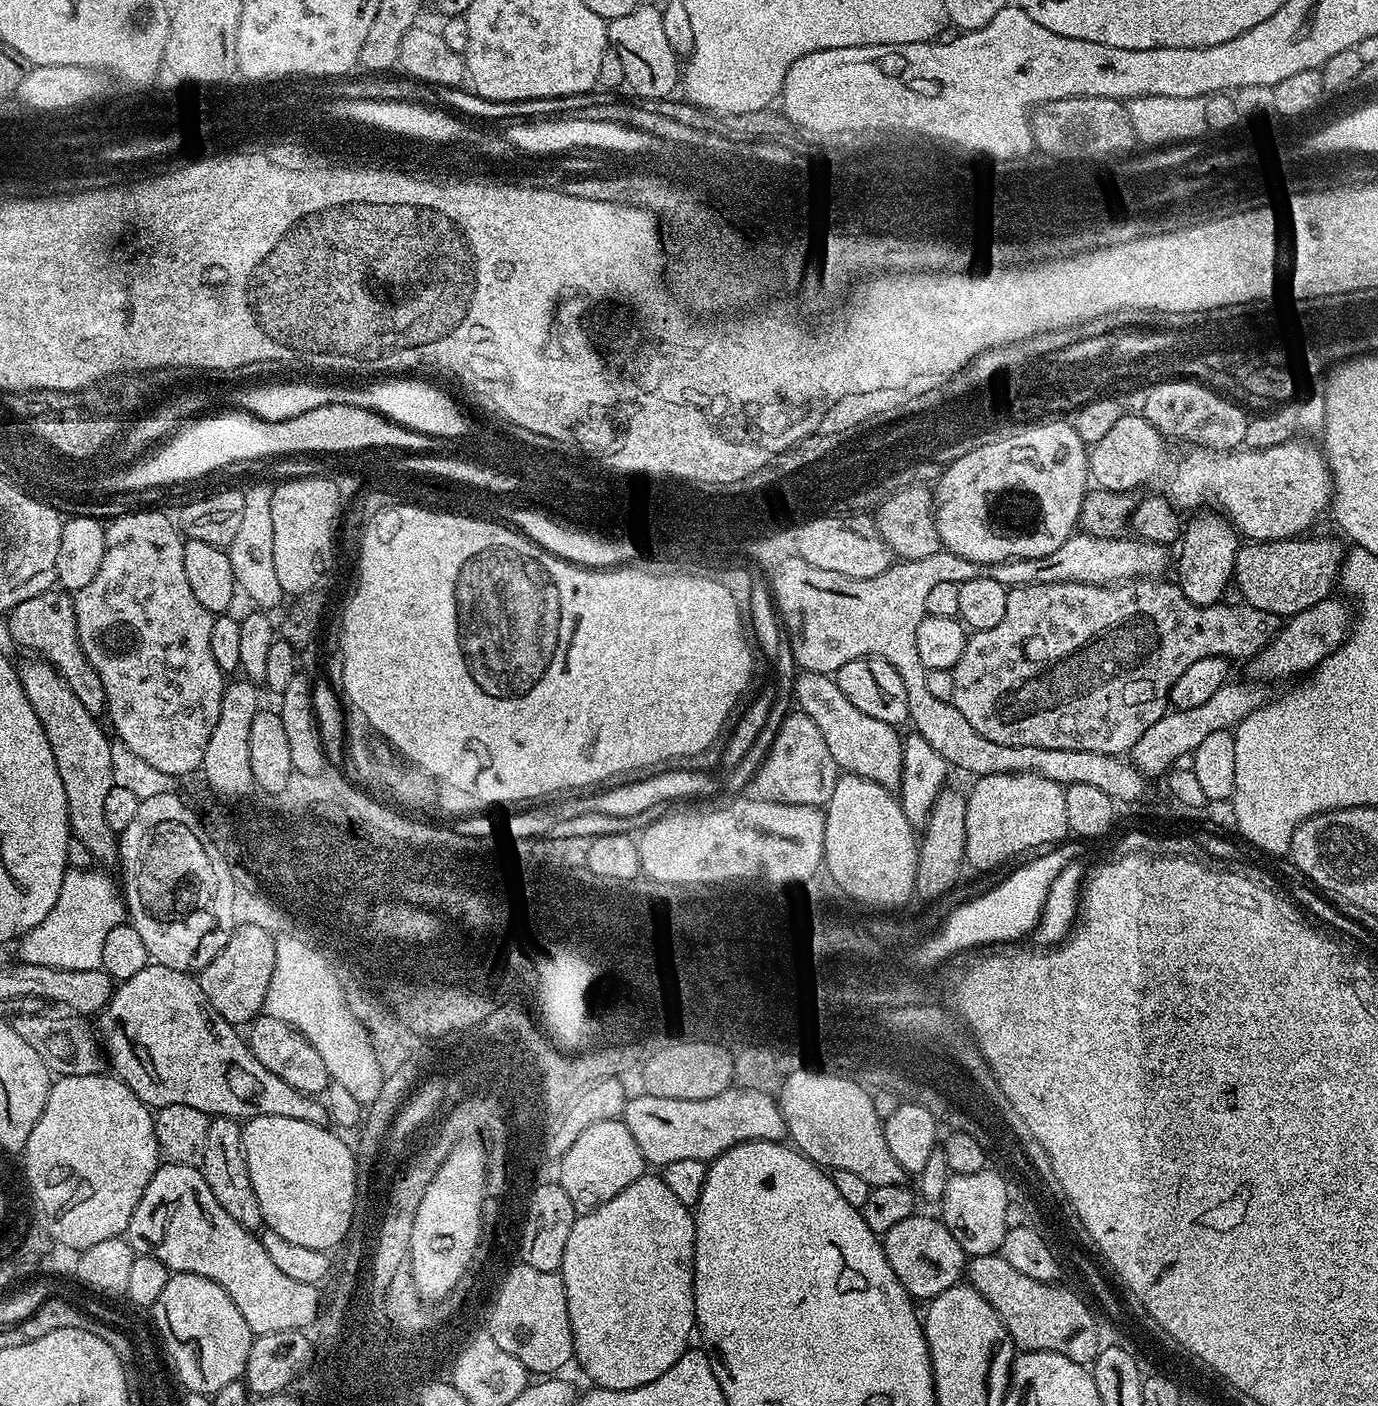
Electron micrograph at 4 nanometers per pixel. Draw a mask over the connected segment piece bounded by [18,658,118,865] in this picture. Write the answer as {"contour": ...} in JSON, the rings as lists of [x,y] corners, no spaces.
{"contour":[[[39,658],[19,661],[18,671],[22,690],[30,698],[30,706],[46,730],[50,750],[54,750],[54,762],[62,778],[62,790],[66,790],[68,803],[68,827],[71,835],[80,839],[80,844],[101,865],[115,865],[118,860],[117,833],[106,826],[106,794],[110,794],[114,777],[112,777],[112,744],[109,733],[100,729],[101,721],[78,702],[74,690],[54,671],[51,664]]]}

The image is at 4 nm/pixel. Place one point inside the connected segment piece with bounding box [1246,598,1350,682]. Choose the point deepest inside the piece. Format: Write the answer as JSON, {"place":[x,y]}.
{"place":[1305,639]}

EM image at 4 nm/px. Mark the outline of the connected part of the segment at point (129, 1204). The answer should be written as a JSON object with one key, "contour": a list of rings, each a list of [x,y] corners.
{"contour":[[[115,1075],[108,1076],[62,1076],[59,1077],[49,1087],[46,1106],[34,1126],[30,1130],[30,1138],[23,1146],[22,1157],[24,1156],[24,1176],[28,1179],[28,1188],[31,1191],[40,1192],[40,1200],[44,1200],[44,1208],[48,1208],[48,1216],[52,1216],[52,1232],[55,1236],[60,1237],[60,1246],[67,1248],[76,1248],[83,1250],[90,1246],[96,1245],[97,1242],[106,1242],[106,1238],[115,1236],[124,1236],[130,1226],[130,1218],[150,1182],[150,1178],[155,1174],[157,1168],[162,1163],[159,1146],[156,1143],[155,1136],[155,1119],[148,1105],[141,1102],[135,1094],[124,1085]]]}

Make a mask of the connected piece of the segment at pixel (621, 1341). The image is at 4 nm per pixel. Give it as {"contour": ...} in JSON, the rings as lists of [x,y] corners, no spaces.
{"contour":[[[645,1174],[640,1176],[634,1182],[630,1182],[630,1186],[626,1186],[626,1190],[622,1190],[618,1194],[614,1194],[614,1198],[610,1198],[610,1202],[602,1202],[602,1206],[597,1208],[589,1208],[581,1211],[577,1215],[574,1226],[570,1226],[570,1238],[566,1238],[566,1251],[562,1254],[562,1262],[560,1263],[560,1277],[564,1283],[566,1290],[566,1310],[570,1314],[570,1326],[572,1327],[572,1351],[574,1353],[575,1363],[580,1363],[580,1368],[593,1381],[591,1382],[598,1388],[609,1388],[610,1390],[634,1390],[638,1386],[646,1386],[646,1382],[654,1382],[654,1378],[658,1378],[662,1374],[666,1374],[666,1370],[670,1370],[670,1366],[674,1366],[674,1362],[678,1362],[678,1358],[682,1358],[684,1352],[689,1351],[690,1344],[688,1339],[691,1338],[692,1332],[694,1336],[694,1329],[696,1328],[696,1311],[694,1310],[694,1294],[692,1293],[692,1271],[694,1270],[694,1258],[696,1257],[696,1221],[694,1219],[694,1212],[689,1205],[678,1202],[678,1197],[670,1191],[670,1186],[666,1186],[663,1175]]]}

